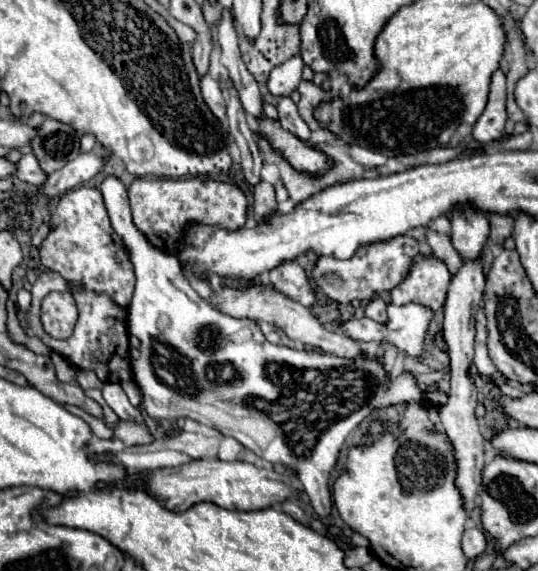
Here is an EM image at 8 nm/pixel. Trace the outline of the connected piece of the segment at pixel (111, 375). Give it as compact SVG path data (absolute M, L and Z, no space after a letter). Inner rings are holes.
M41 272L37 282L31 286L31 308L29 312L21 312L17 308L17 318L23 326L23 330L29 334L29 336L37 336L49 350L61 354L65 360L69 360L69 364L73 368L79 368L79 370L91 370L97 374L97 378L101 382L127 382L127 380L133 380L131 378L131 356L129 356L129 334L127 334L127 310L123 306L117 306L107 294L103 292L91 292L91 290L73 290L71 284L59 276L57 272ZM49 292L71 292L75 302L77 302L77 308L79 308L79 320L75 324L75 332L67 338L67 340L57 340L57 338L51 338L43 326L41 326L41 320L39 320L39 308L41 308L41 300L49 294Z

